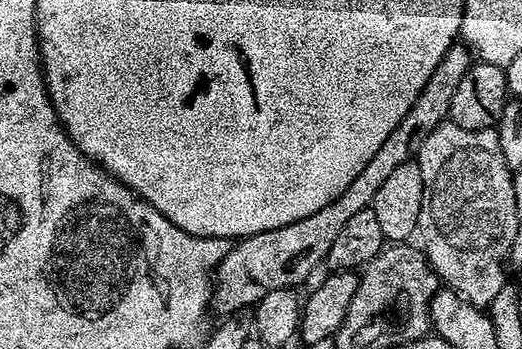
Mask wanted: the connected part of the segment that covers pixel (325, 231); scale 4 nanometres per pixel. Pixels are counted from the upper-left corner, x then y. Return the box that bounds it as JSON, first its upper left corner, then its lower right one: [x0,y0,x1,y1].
[212,43,474,315]

